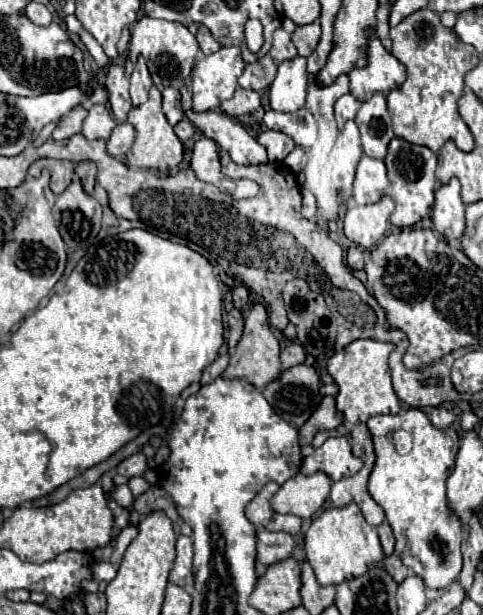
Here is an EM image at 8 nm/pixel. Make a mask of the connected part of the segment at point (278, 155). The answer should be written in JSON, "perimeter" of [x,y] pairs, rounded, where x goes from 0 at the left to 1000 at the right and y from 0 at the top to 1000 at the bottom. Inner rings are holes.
{"perimeter":[[[549,213],[536,220],[536,233],[553,242],[557,249],[557,262],[561,265],[578,265],[590,259],[590,252],[598,252],[611,239],[607,226],[598,226],[590,216],[578,213]]]}

